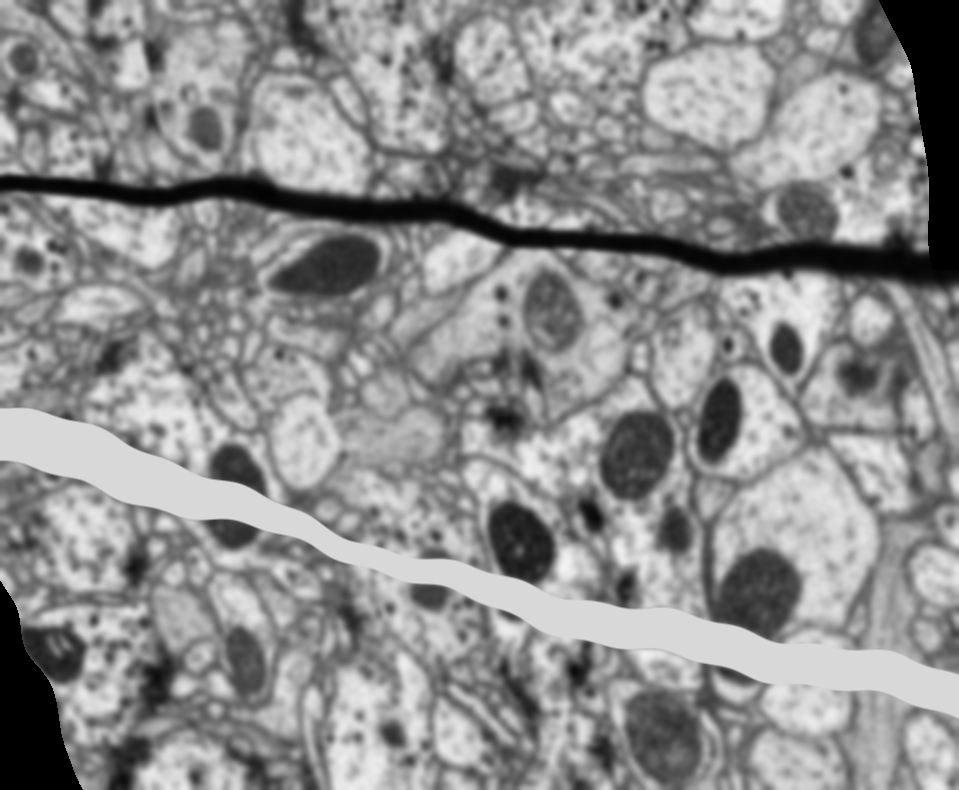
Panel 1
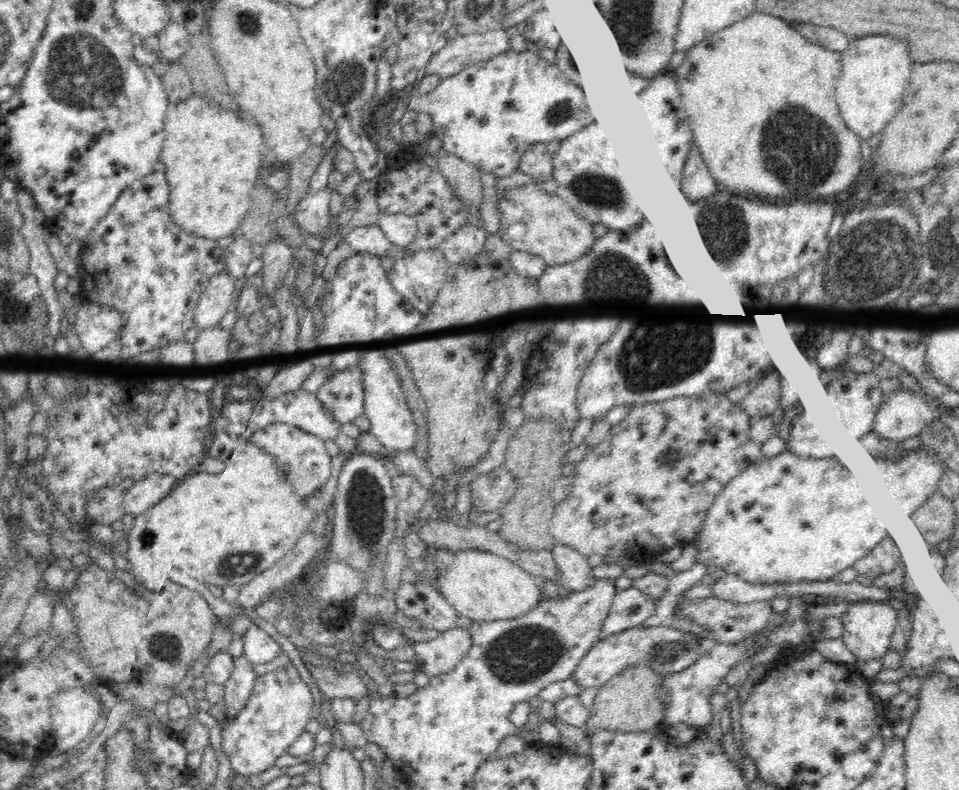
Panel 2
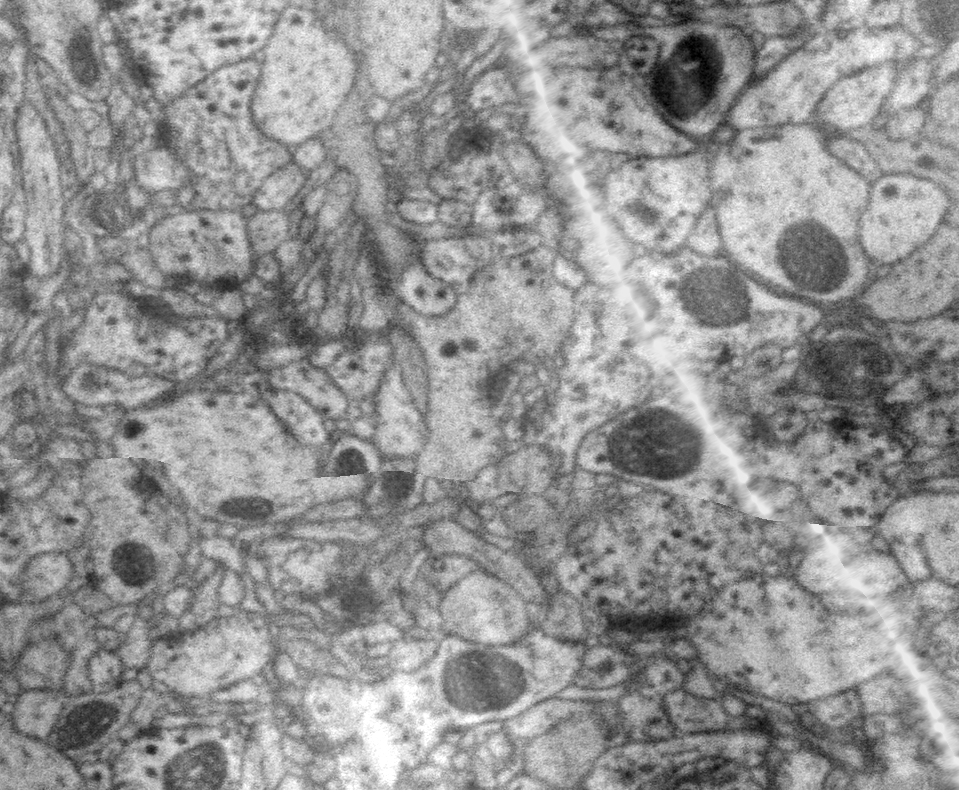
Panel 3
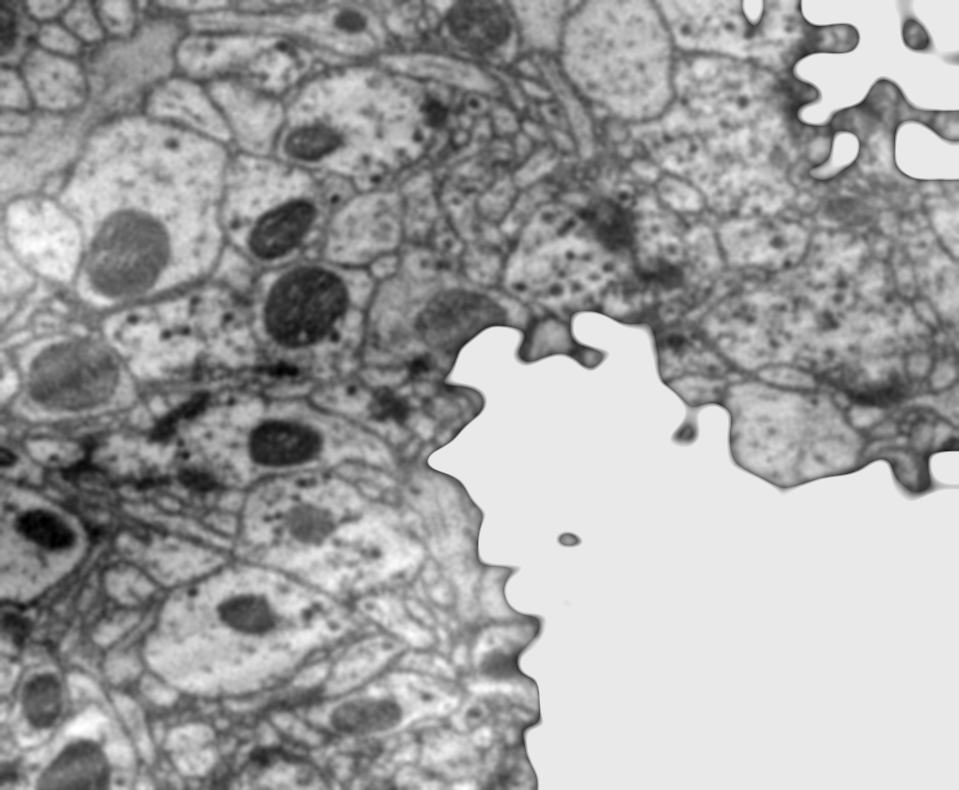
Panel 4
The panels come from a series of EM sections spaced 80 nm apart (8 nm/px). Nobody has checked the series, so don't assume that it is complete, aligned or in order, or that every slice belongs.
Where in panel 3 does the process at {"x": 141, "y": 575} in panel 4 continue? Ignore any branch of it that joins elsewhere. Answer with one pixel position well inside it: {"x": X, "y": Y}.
{"x": 871, "y": 574}

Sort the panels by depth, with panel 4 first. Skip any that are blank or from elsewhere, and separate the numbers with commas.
4, 1, 2, 3

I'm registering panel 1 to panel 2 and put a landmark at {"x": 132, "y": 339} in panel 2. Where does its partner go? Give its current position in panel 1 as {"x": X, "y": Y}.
{"x": 535, "y": 30}

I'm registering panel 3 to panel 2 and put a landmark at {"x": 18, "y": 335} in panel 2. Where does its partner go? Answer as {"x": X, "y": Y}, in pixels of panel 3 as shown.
{"x": 72, "y": 154}

